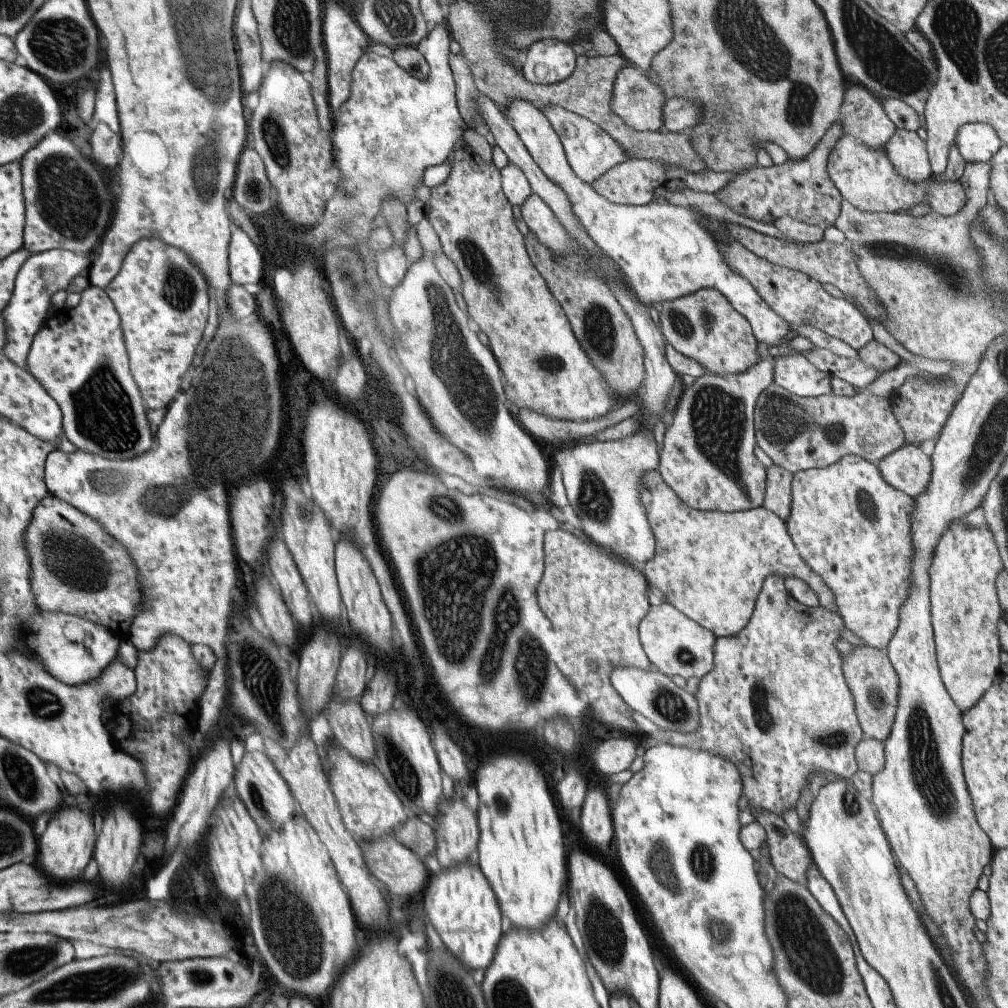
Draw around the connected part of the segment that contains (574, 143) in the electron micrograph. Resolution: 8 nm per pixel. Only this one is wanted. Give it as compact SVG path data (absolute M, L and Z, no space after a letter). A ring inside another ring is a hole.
M545 105L541 112L549 121L555 134L558 134L567 164L579 180L591 184L612 166L627 160L627 158L624 158L622 146L594 122L559 105Z

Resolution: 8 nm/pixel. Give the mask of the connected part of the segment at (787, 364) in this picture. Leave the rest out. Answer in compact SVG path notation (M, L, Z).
M783 340L771 356L774 362L772 381L788 393L817 398L831 392L829 376L791 349L788 341Z

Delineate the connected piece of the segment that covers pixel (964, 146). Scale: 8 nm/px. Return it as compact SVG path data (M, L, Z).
M982 122L959 126L952 141L965 163L987 163L1001 145L994 128Z

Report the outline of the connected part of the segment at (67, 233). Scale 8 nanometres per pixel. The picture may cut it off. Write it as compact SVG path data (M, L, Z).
M51 132L23 158L22 177L26 193L24 248L31 254L63 248L80 255L94 254L110 228L113 200L93 159L83 156L67 136Z

